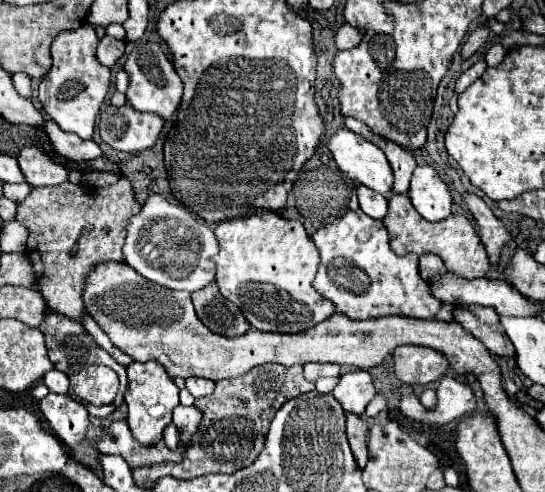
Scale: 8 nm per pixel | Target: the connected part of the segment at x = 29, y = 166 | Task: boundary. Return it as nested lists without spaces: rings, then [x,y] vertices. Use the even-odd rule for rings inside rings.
[[[26,146],[18,154],[18,166],[26,178],[26,182],[36,186],[58,186],[68,180],[68,168],[54,162],[48,152],[40,146]]]

